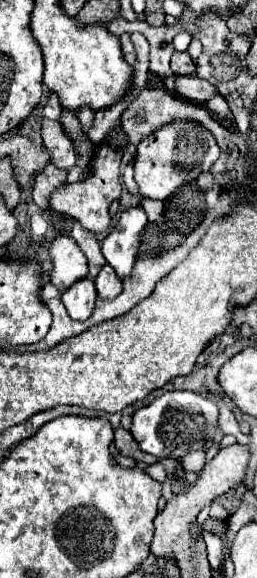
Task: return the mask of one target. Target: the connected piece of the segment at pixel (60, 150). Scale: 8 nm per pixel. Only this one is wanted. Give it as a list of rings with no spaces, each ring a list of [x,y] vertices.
[[[42,119],[42,141],[50,151],[50,163],[62,169],[72,169],[76,163],[76,151],[72,141],[66,137],[60,121]]]

